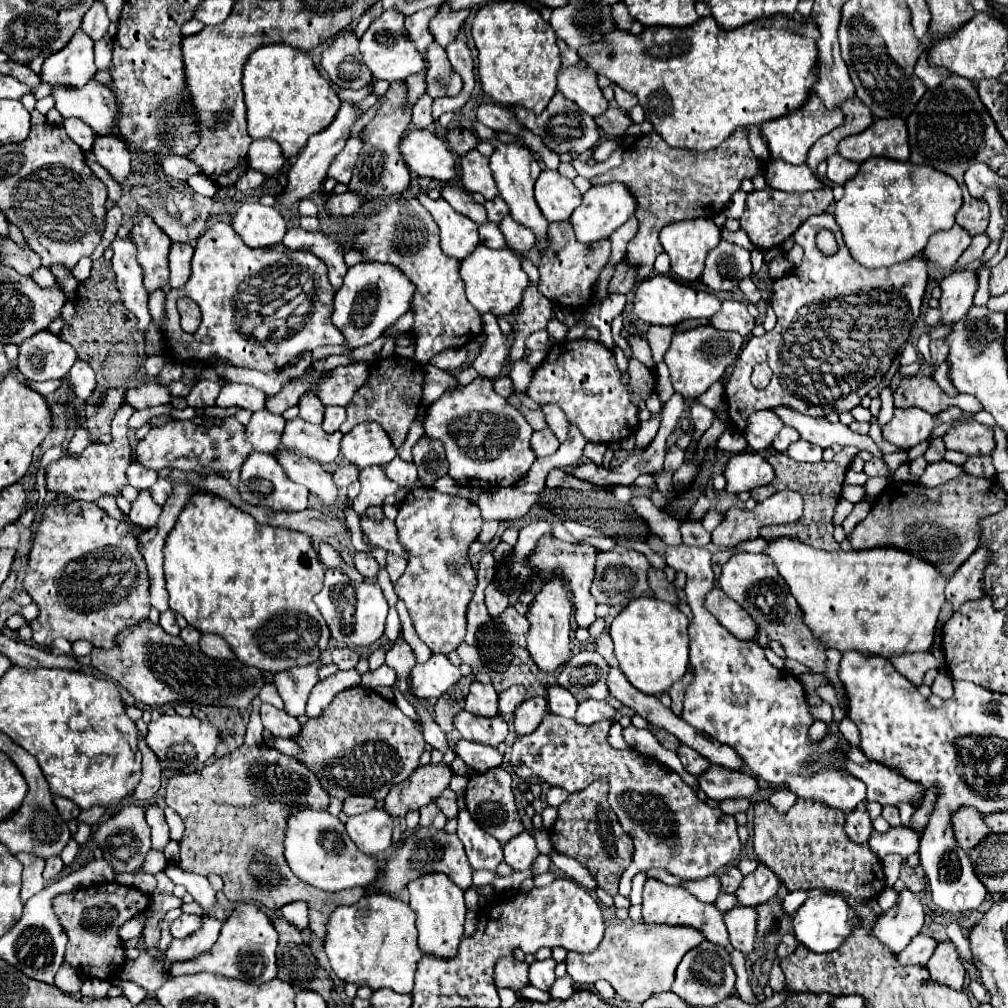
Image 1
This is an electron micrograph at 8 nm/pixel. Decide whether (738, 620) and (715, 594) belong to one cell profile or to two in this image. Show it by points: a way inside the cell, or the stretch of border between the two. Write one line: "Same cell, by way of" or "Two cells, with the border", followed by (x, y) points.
Same cell, by way of (727, 618)

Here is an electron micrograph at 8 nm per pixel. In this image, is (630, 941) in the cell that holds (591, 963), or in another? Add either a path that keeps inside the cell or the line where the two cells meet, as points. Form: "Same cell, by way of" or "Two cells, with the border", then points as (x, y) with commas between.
Same cell, by way of (611, 951)

